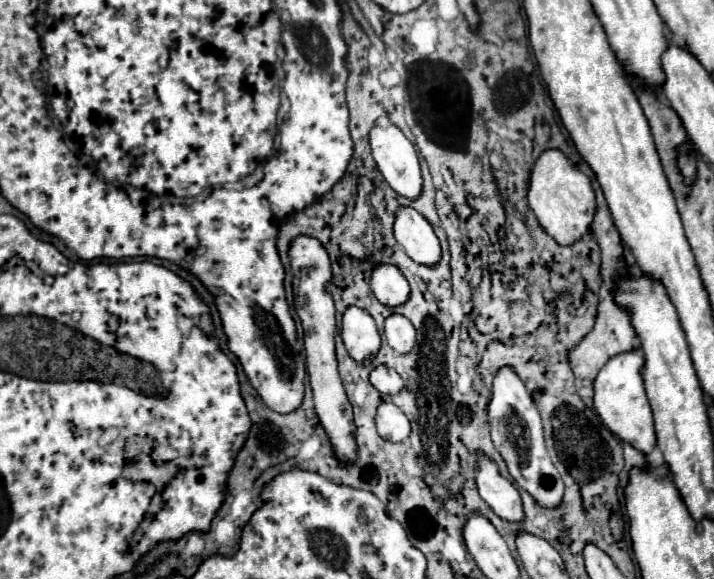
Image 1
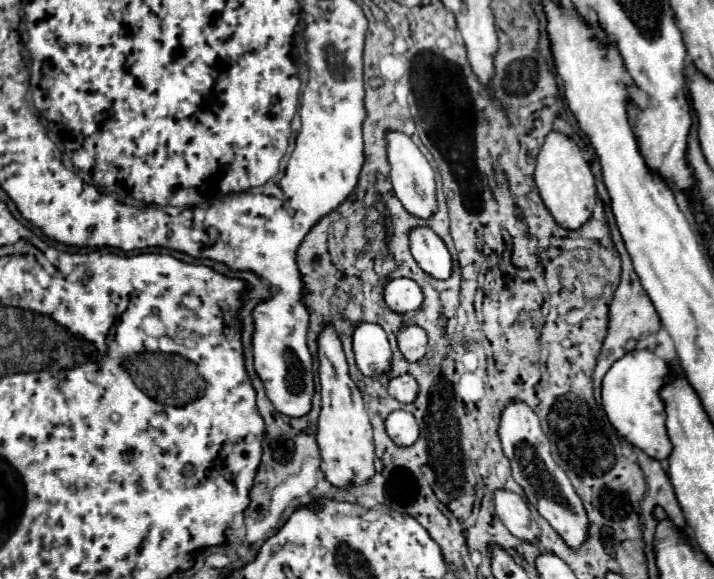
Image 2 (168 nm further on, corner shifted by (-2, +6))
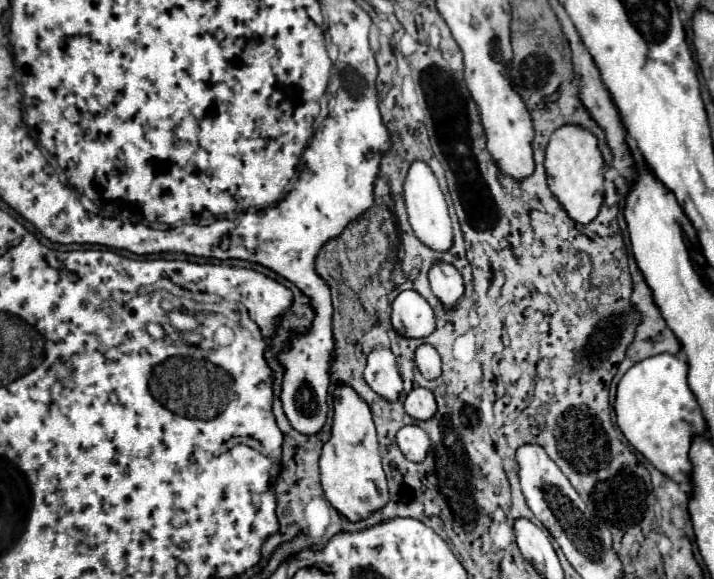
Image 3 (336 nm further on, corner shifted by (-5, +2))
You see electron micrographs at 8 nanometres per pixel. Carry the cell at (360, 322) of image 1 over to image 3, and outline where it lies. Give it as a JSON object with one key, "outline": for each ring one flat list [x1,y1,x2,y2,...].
{"outline":[[373,348,367,356,367,366,365,366,365,382,383,398,387,400,397,400,403,382,399,374,399,364,389,348]]}

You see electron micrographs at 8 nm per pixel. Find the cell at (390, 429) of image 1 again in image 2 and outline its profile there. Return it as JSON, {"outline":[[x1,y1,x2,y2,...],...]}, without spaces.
{"outline":[[396,410,386,418,386,432,396,446,412,446,420,436,416,418,406,410]]}

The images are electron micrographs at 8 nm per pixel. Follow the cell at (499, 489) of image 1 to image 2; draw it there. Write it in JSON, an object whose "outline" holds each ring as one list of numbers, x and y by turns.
{"outline":[[498,490,494,496,496,514,504,522,504,526,522,542,538,542,540,526,532,518,528,504,522,496,506,490]]}

